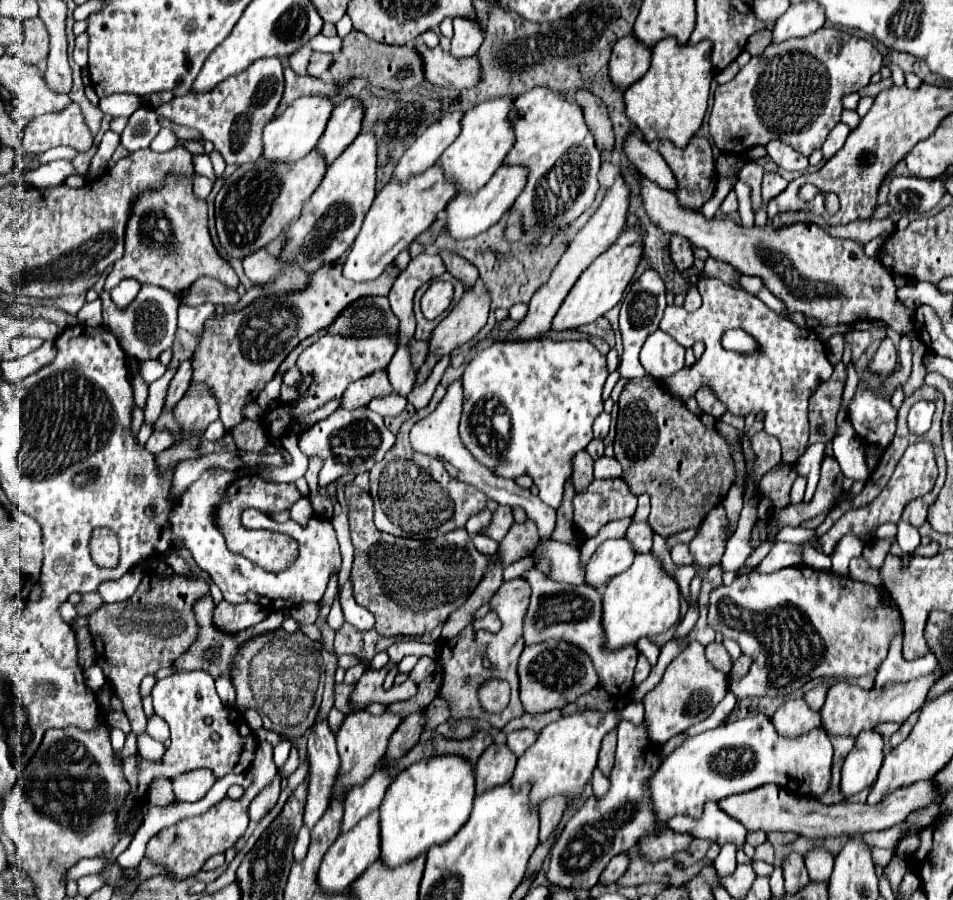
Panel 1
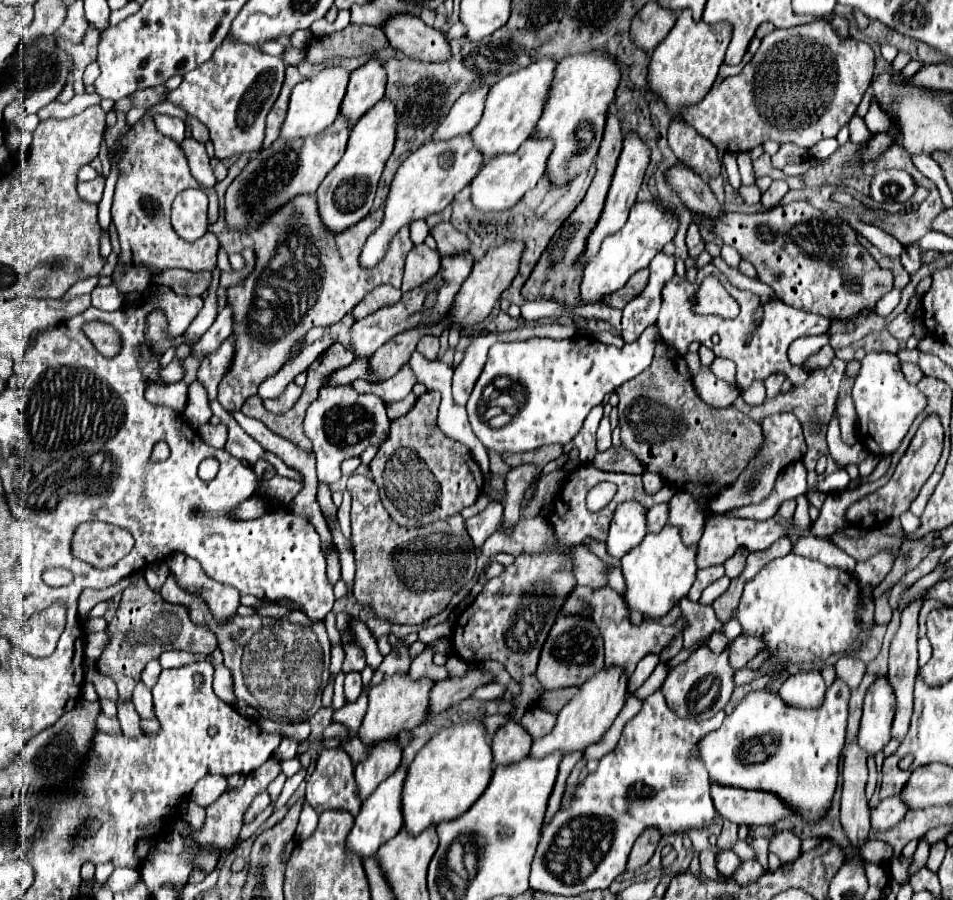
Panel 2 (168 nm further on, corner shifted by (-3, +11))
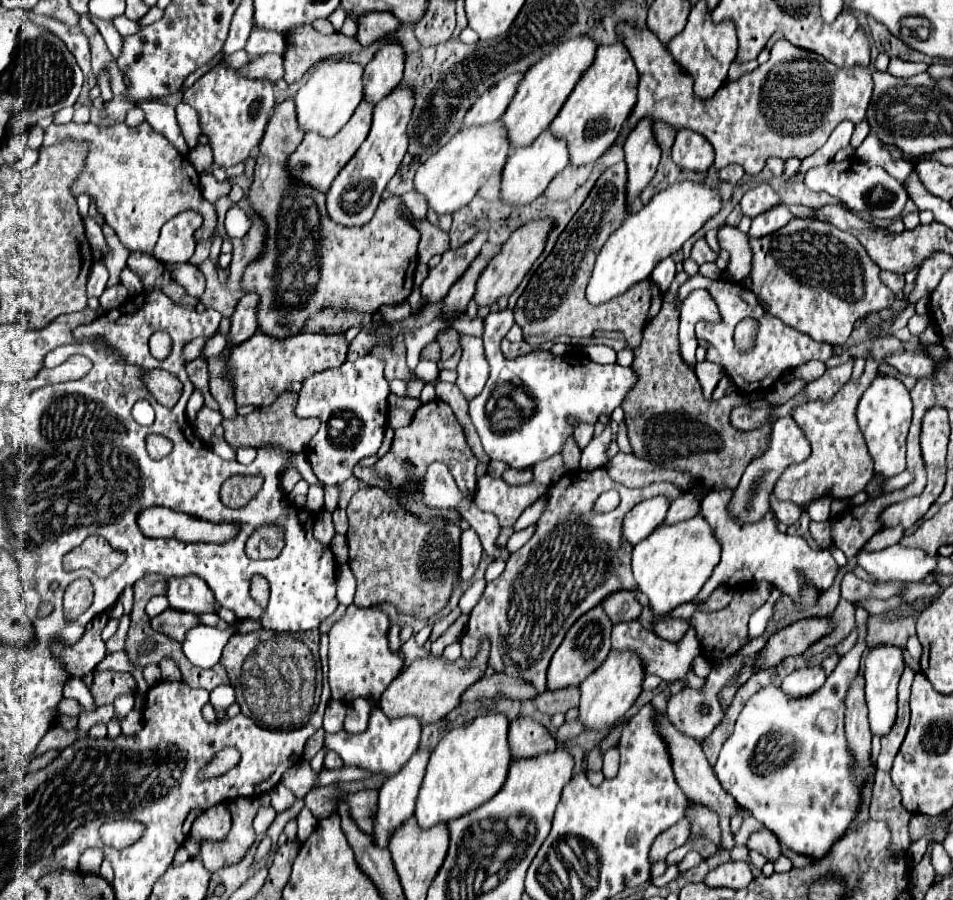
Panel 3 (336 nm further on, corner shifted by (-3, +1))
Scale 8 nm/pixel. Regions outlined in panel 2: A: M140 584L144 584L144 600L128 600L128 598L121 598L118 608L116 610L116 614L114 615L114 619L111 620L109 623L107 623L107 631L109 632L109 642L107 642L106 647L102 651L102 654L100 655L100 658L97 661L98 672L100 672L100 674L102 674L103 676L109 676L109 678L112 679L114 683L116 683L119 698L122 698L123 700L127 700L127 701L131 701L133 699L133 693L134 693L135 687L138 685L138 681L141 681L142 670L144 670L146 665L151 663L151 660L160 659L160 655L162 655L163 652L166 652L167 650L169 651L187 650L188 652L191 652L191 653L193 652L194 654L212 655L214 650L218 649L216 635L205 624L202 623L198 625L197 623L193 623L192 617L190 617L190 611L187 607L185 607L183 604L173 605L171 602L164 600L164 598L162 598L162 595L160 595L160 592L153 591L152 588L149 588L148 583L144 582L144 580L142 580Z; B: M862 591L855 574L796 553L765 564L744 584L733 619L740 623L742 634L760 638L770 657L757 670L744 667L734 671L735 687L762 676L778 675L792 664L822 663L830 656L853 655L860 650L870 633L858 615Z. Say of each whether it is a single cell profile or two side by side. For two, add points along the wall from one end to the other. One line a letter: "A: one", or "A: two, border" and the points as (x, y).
A: one
B: one

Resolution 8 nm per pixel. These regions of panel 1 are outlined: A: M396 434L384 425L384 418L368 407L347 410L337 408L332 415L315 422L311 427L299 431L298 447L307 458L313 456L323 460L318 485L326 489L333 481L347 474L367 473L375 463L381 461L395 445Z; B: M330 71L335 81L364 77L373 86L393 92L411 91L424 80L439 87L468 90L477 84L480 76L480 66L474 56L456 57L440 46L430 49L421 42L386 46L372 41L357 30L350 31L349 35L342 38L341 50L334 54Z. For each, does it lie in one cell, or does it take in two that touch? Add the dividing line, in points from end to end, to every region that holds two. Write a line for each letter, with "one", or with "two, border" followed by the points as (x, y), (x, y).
A: one
B: two, border (415, 43), (414, 49), (420, 58), (424, 79)

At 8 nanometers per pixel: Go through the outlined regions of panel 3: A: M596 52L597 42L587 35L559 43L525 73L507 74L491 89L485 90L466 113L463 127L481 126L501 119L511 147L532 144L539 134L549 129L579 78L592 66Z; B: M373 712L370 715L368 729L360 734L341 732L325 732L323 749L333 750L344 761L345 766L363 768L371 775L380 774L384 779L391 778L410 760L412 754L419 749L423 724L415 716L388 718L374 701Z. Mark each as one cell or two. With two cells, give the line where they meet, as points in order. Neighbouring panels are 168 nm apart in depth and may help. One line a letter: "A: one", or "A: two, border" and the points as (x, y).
A: two, border (525, 73), (519, 81), (515, 93), (503, 111), (501, 118)
B: one

